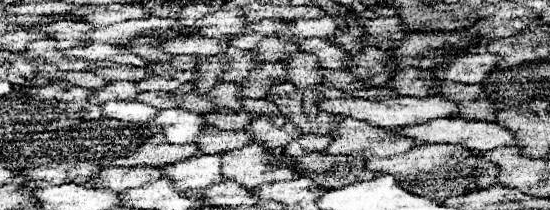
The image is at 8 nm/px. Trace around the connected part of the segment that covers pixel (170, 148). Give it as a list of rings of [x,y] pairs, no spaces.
[[[150,137],[146,139],[138,151],[124,157],[106,157],[102,161],[102,169],[106,167],[136,167],[136,165],[170,165],[180,159],[188,159],[198,155],[196,145],[170,145],[162,139]]]

